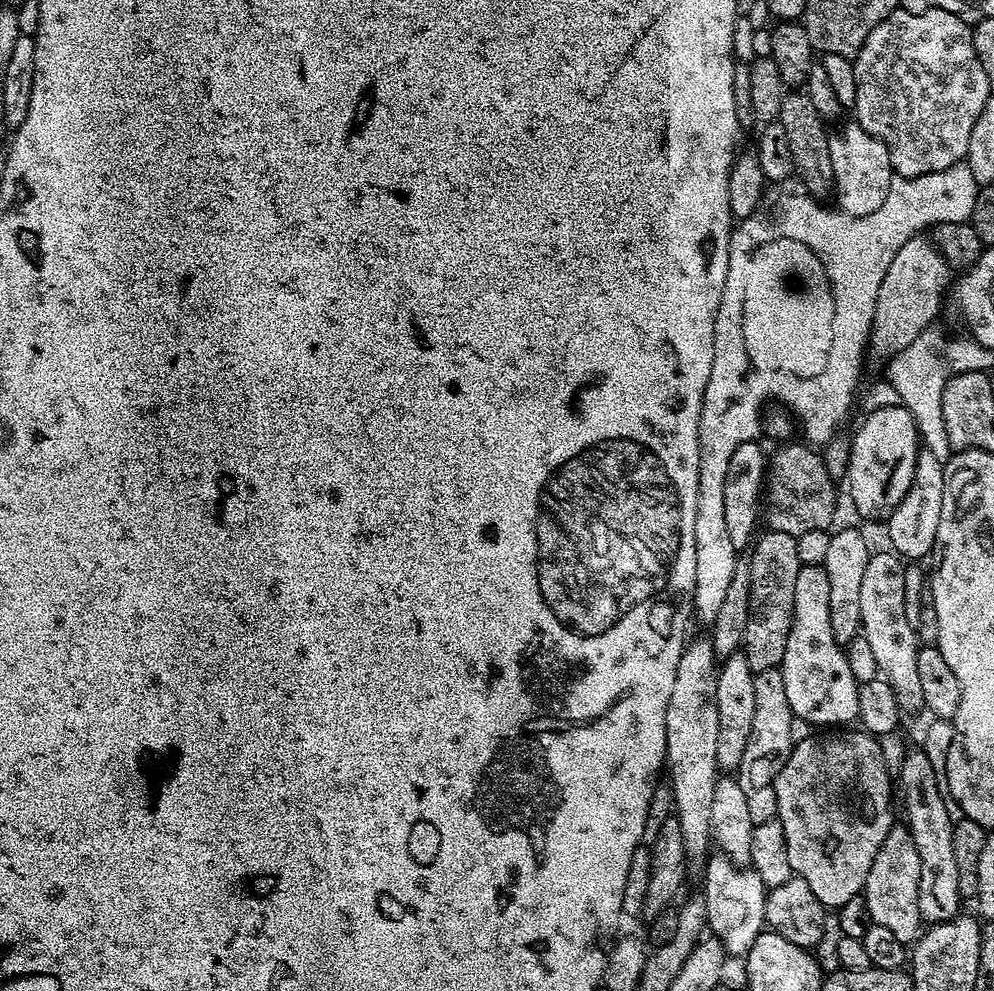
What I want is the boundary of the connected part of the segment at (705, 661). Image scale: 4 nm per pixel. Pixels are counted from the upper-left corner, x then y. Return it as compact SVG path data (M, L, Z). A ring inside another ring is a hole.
M707 635L697 640L689 639L684 646L684 653L678 662L678 674L674 674L674 687L670 693L670 706L666 706L666 776L672 785L672 803L674 818L679 821L682 830L684 854L689 861L707 857L713 843L710 826L710 809L714 799L714 786L718 769L718 706L716 705L716 674L718 657L711 639Z

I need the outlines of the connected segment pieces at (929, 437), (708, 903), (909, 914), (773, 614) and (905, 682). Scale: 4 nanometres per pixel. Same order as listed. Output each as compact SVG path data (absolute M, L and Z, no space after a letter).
M932 330L927 335L919 336L906 350L896 353L887 361L888 372L886 379L898 390L900 403L911 412L916 428L920 432L923 447L934 458L945 462L954 451L950 438L946 434L946 422L942 422L942 390L948 381L949 366L954 365L955 359L947 356L946 337Z
M712 854L707 857L704 868L705 921L711 935L720 940L727 955L734 958L747 957L754 938L765 931L764 902L766 889L762 878L750 866L737 866L729 856Z
M893 823L892 829L882 838L878 854L874 854L874 866L864 883L862 895L869 907L871 923L886 926L898 942L911 945L922 931L918 908L919 858L914 840L903 823Z
M765 531L765 536L751 545L750 559L750 614L742 651L750 662L753 673L779 668L786 654L790 626L794 622L794 585L801 562L798 558L796 537L781 532Z
M891 550L885 552L873 551L866 562L866 570L862 574L861 609L862 618L860 627L874 654L874 662L880 667L879 675L894 690L894 698L898 698L898 706L901 713L925 711L924 699L922 698L922 686L918 675L918 654L920 653L921 641L916 641L916 632L912 629L912 620L908 617L908 576L904 573L905 561Z

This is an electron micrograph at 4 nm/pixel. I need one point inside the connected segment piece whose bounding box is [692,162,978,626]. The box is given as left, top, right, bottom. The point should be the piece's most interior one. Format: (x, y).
(782, 332)

